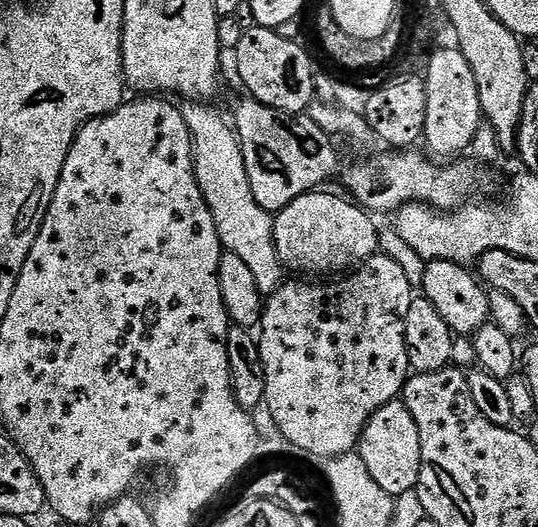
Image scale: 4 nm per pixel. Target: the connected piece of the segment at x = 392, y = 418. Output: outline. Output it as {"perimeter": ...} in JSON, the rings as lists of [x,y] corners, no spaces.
{"perimeter":[[[401,399],[390,401],[376,410],[364,427],[356,452],[364,459],[364,467],[368,467],[372,479],[376,479],[376,483],[380,483],[390,497],[396,499],[417,490],[420,479],[420,431],[416,428],[416,419],[412,419],[412,411],[408,411]]]}

